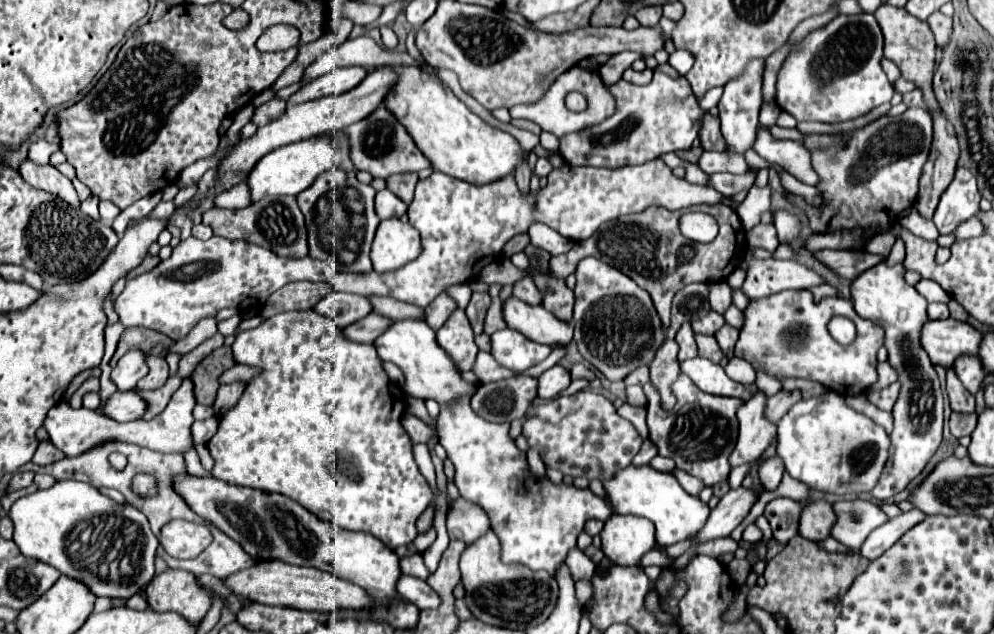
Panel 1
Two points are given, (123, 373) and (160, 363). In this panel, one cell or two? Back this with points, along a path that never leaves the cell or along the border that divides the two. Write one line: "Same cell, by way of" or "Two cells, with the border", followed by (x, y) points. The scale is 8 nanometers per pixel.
Two cells, with the border (137, 387), (138, 382), (149, 374), (149, 364), (147, 363), (147, 359), (149, 359), (150, 356)

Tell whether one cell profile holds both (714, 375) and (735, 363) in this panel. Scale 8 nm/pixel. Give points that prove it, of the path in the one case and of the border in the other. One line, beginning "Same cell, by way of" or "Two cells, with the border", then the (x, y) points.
Two cells, with the border (725, 367), (726, 374), (732, 380), (734, 380), (734, 382), (739, 382), (740, 384), (745, 385), (755, 384)

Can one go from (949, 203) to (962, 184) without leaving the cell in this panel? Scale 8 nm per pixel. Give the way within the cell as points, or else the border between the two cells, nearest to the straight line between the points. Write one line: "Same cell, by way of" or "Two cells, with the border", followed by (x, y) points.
Same cell, by way of (959, 195)

